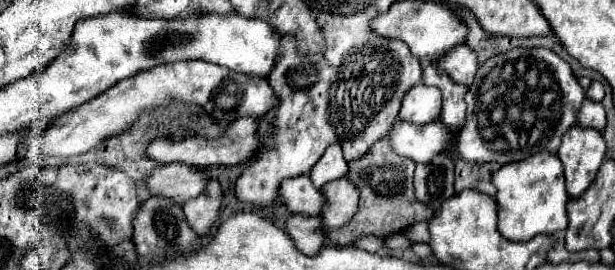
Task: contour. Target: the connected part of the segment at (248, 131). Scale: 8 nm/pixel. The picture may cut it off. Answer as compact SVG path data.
M247 116L247 118L239 118L239 120L231 122L225 128L225 136L219 140L205 140L199 136L189 136L187 140L157 138L147 148L147 156L155 158L157 162L163 162L163 164L169 164L169 162L183 162L189 166L233 166L233 164L241 164L241 162L255 158L255 154L259 150L257 126L259 126L259 120Z

